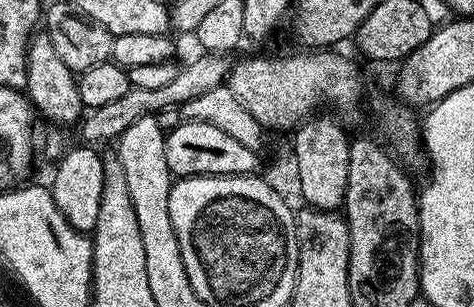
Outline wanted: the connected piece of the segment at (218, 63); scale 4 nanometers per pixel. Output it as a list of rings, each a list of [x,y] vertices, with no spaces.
[[[200,53],[197,59],[189,61],[185,67],[177,70],[174,81],[170,81],[165,87],[159,89],[138,89],[131,87],[128,92],[118,101],[110,101],[110,105],[93,107],[83,116],[82,128],[84,127],[83,142],[88,145],[101,145],[119,140],[121,133],[130,129],[134,121],[138,121],[144,115],[157,113],[167,107],[181,108],[184,103],[210,92],[215,87],[221,86],[227,80],[230,63],[220,53]]]

